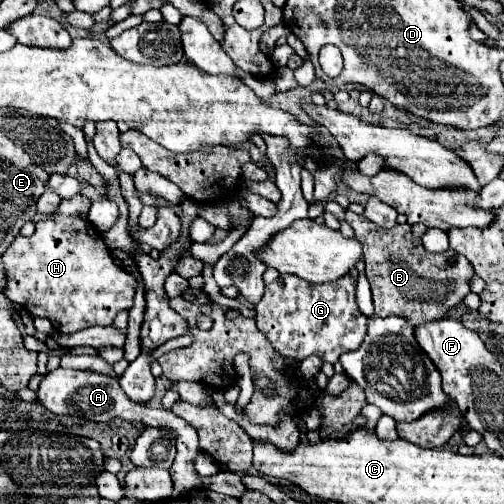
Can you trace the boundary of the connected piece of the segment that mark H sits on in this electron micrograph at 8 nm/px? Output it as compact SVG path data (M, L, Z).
M75 195L71 199L63 199L55 219L47 219L47 221L39 221L35 227L35 233L31 237L23 237L17 235L11 243L11 247L5 251L3 259L5 259L5 279L7 279L7 287L5 287L5 297L11 303L17 303L21 307L25 307L33 317L47 317L51 323L55 323L57 331L61 333L75 333L93 325L111 325L115 315L121 309L131 309L133 305L133 295L135 295L135 287L137 281L135 277L115 265L107 245L103 243L101 235L97 233L97 229L93 229L93 225L89 225L89 221L79 219L77 213L81 211L89 211L89 201L83 195Z

